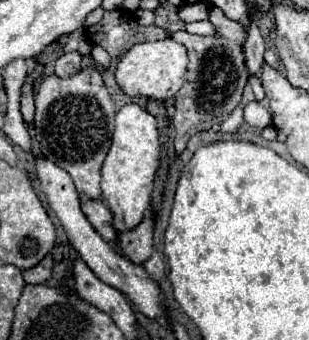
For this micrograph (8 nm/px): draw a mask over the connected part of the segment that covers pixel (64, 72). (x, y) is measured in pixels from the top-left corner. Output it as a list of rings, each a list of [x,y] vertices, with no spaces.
[[[63,53],[55,61],[55,75],[57,77],[71,77],[81,71],[81,55],[79,53]]]

